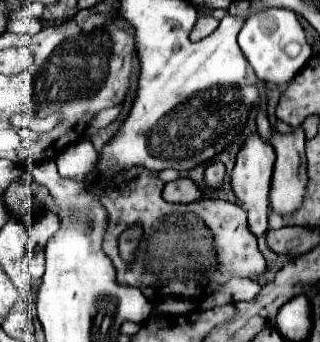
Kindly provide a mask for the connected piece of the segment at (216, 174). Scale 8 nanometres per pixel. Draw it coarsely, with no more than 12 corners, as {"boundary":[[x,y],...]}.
{"boundary":[[211,162],[205,170],[209,186],[219,186],[225,178],[225,164]]}

